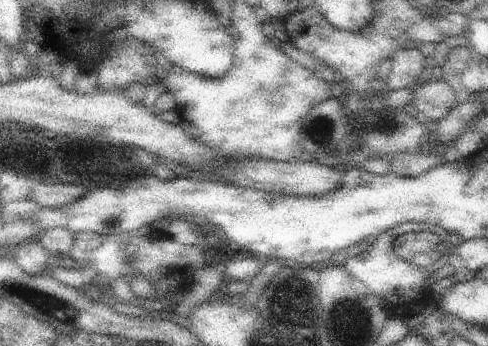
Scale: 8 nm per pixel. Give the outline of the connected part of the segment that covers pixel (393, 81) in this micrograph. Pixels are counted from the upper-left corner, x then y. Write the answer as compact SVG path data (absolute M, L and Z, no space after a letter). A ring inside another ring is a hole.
M417 48L399 49L391 60L392 71L385 79L389 90L412 87L426 68L426 56Z

